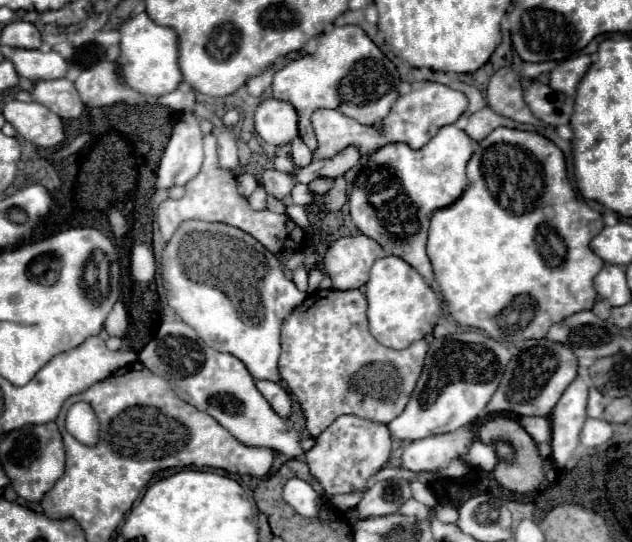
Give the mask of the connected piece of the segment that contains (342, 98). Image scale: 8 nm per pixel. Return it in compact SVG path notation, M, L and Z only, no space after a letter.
M333 26L319 36L317 50L313 54L305 54L305 56L289 62L285 68L275 72L271 90L273 90L275 100L289 102L297 110L297 114L299 114L299 136L309 146L309 150L315 152L317 150L317 138L315 138L315 132L313 132L313 126L311 126L311 114L315 110L333 108L333 110L339 110L343 116L357 120L359 124L373 126L375 122L381 122L389 114L391 106L399 98L397 86L399 86L399 72L397 72L395 64L371 42L371 38L359 26Z

